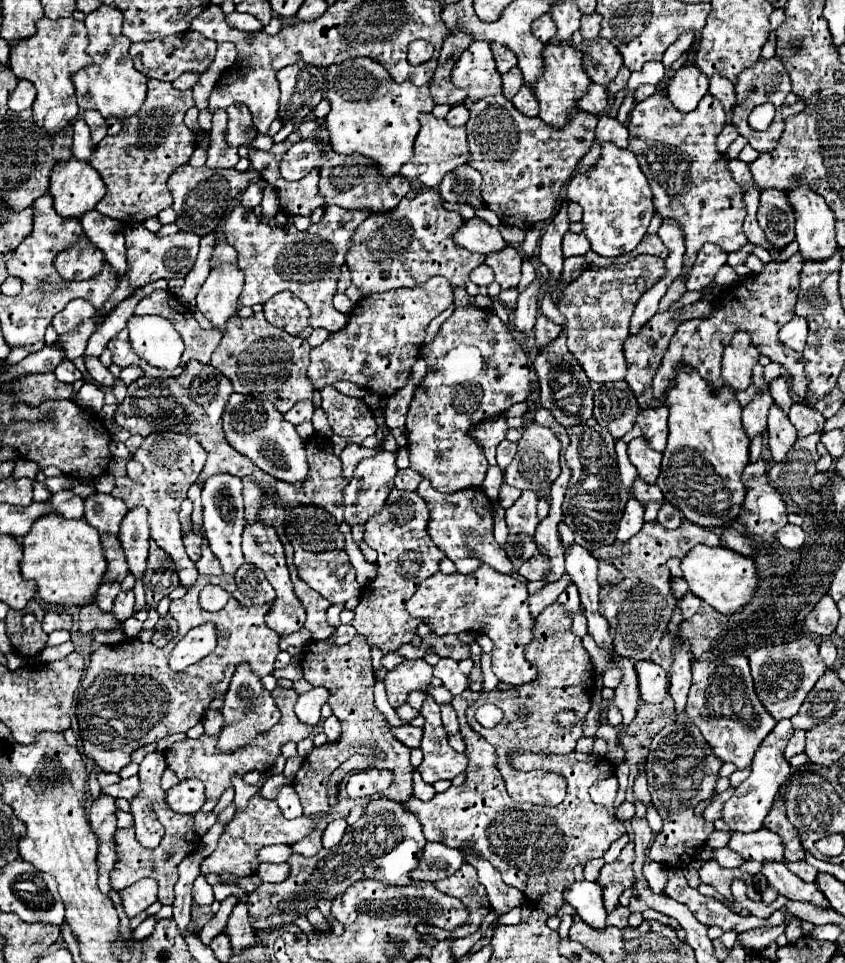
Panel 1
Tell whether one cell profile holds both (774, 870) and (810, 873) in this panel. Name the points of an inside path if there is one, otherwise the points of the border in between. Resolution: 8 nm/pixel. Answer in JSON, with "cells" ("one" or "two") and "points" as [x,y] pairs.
{"cells":"two","points":[[786,862],[786,867],[794,875],[802,879],[802,881],[806,883],[815,882]]}

